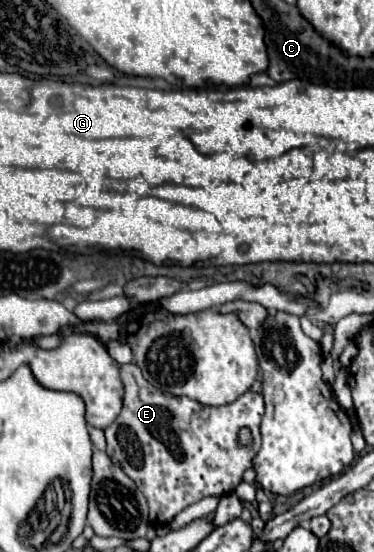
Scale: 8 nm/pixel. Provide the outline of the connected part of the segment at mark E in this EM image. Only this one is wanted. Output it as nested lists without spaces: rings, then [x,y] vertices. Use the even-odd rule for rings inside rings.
[[[136,363],[120,365],[120,379],[124,383],[124,405],[120,415],[112,425],[104,429],[106,435],[106,453],[118,461],[120,469],[138,485],[138,489],[148,499],[150,507],[150,525],[160,527],[168,525],[182,509],[198,503],[204,497],[222,497],[232,493],[246,469],[252,467],[252,459],[260,451],[260,421],[264,415],[264,399],[258,391],[246,391],[234,403],[222,407],[202,405],[190,397],[176,397],[162,389],[150,385]],[[248,427],[254,435],[252,447],[238,445],[238,431]]]

